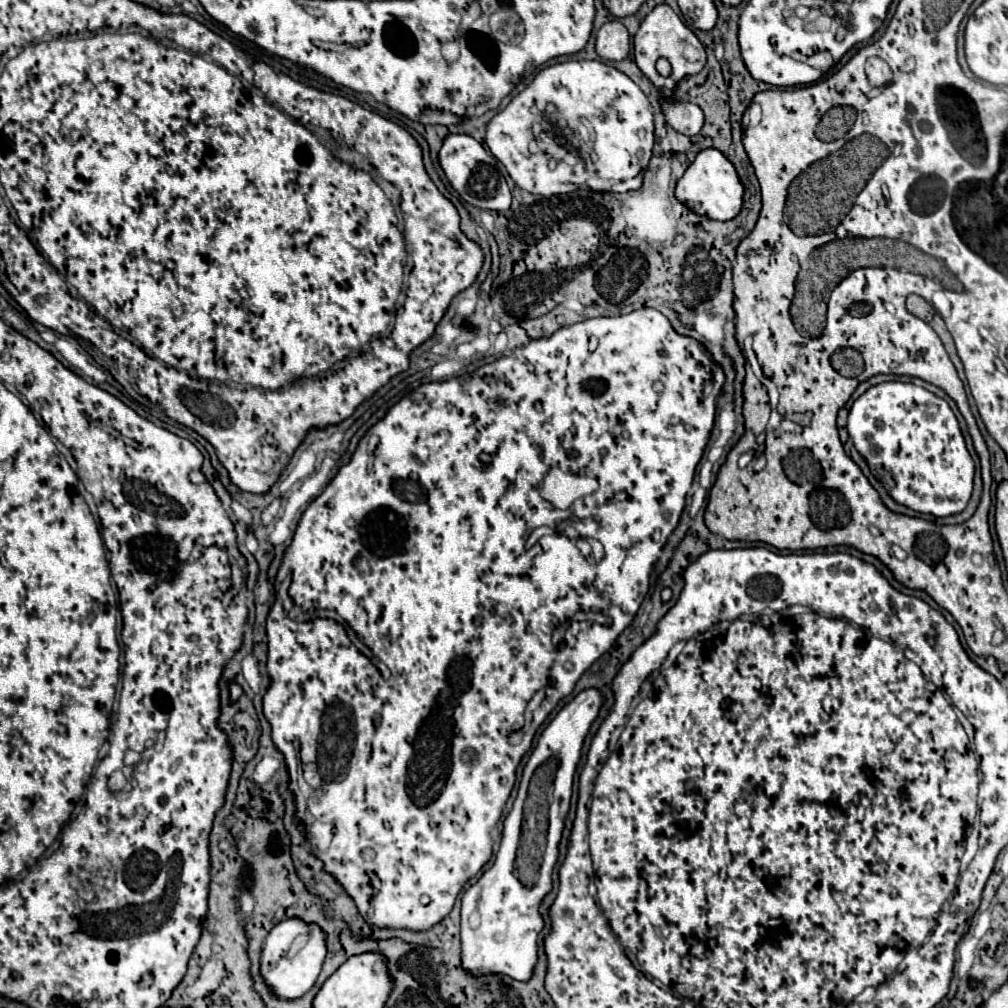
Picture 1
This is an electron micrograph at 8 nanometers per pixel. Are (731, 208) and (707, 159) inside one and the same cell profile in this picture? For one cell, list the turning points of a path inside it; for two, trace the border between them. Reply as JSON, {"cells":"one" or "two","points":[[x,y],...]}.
{"cells":"one","points":[[724,201]]}

